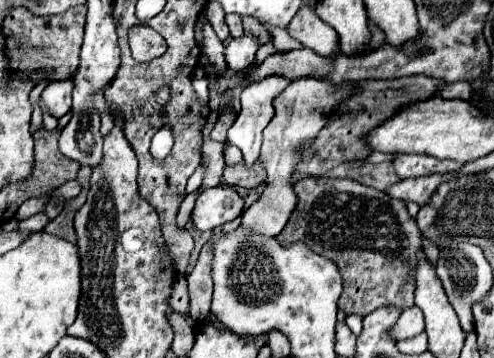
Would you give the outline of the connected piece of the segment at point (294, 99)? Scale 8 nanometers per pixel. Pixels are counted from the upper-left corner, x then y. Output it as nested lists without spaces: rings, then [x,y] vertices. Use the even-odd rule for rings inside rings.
[[[305,76],[301,80],[291,80],[289,88],[285,88],[285,92],[281,92],[281,96],[275,98],[273,102],[275,116],[269,122],[269,126],[263,130],[263,146],[261,146],[261,166],[267,170],[265,190],[259,196],[259,200],[253,202],[241,214],[241,228],[257,232],[265,238],[275,238],[283,230],[289,216],[297,208],[297,194],[293,190],[293,174],[297,164],[301,162],[305,146],[313,144],[325,120],[329,118],[329,112],[337,108],[337,102],[341,102],[343,98],[349,98],[355,92],[355,88],[357,88],[357,82],[349,82],[349,80],[335,84],[333,80],[327,80],[327,78]]]

